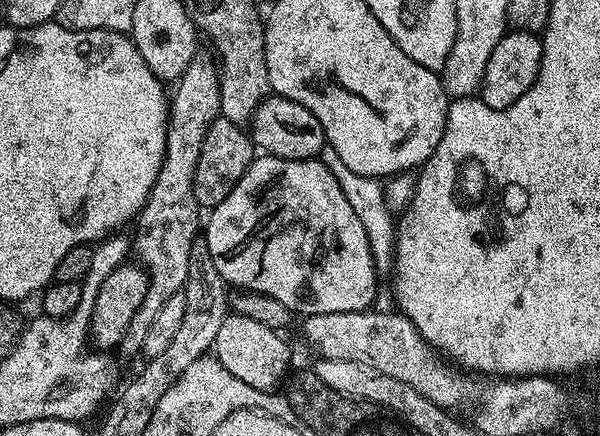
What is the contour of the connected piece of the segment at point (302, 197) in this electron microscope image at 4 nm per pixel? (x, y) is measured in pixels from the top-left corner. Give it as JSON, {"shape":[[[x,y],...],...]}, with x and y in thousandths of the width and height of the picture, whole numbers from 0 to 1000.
{"shape":[[[428,360],[403,413],[390,422],[383,450],[352,475],[348,491],[353,493],[348,500],[345,493],[337,544],[382,658],[457,679],[493,725],[597,716],[625,695],[620,690],[627,683],[630,631],[610,523],[603,523],[603,505],[583,477],[583,459],[577,459],[577,440],[570,440],[570,422],[563,422],[557,394],[527,362]]]}

